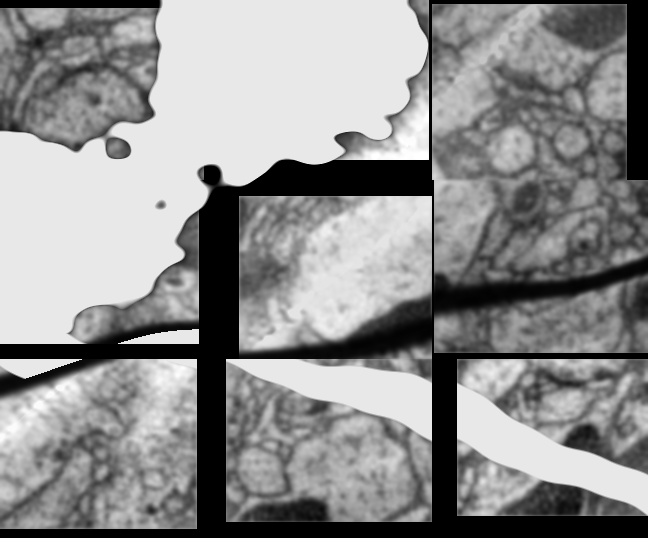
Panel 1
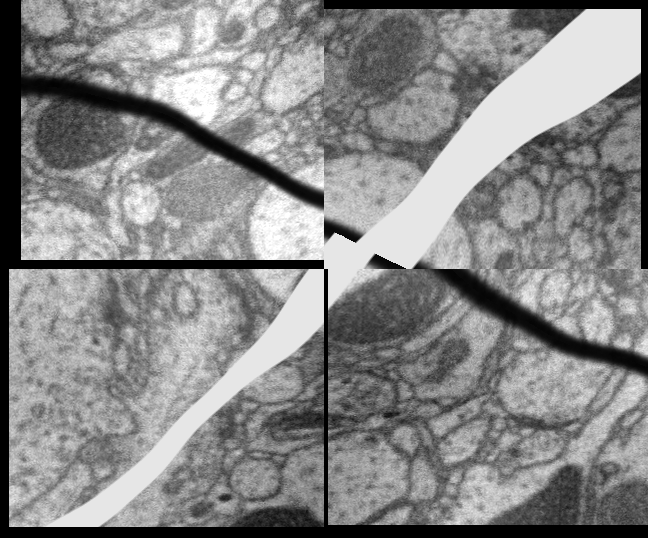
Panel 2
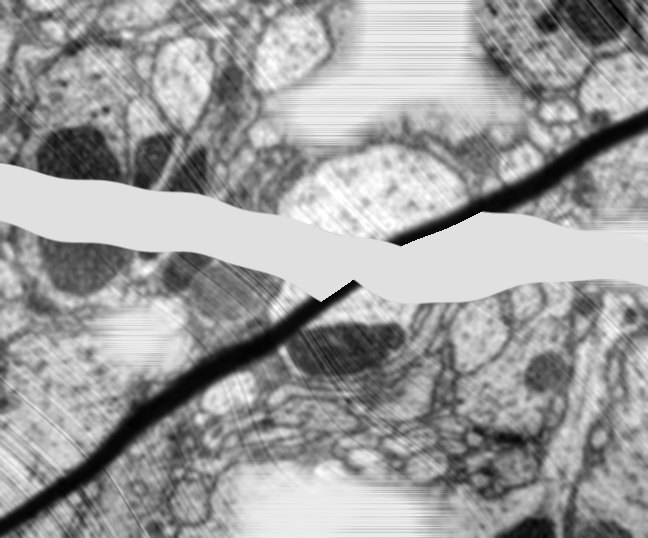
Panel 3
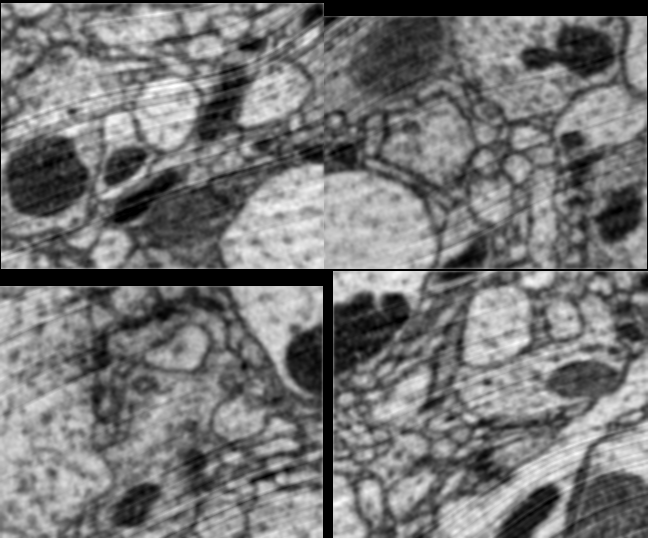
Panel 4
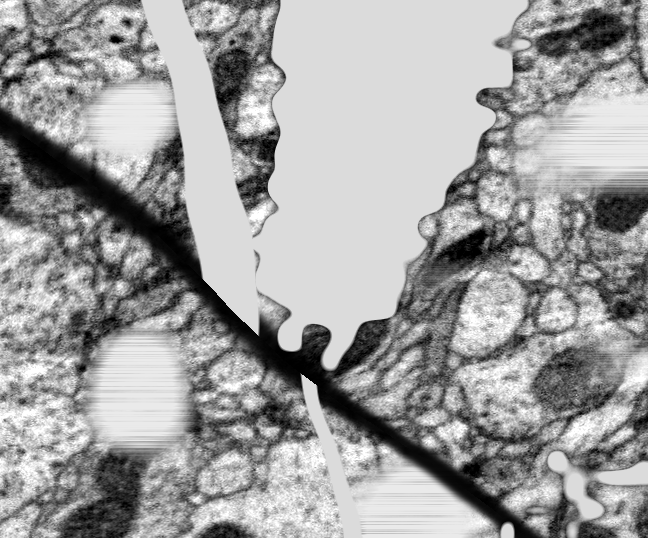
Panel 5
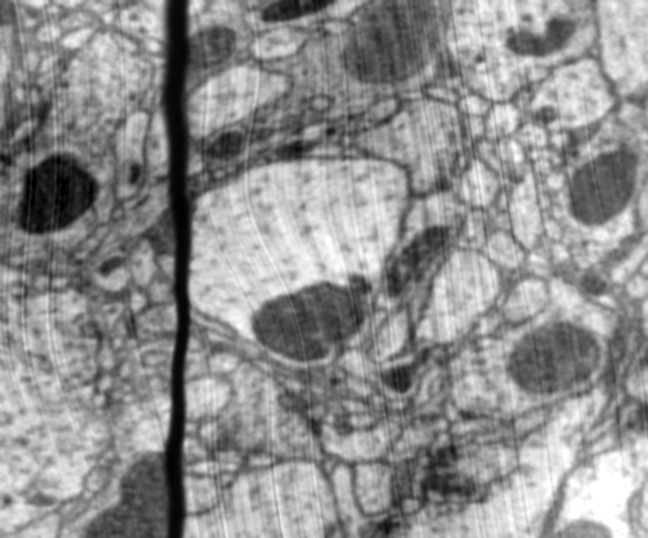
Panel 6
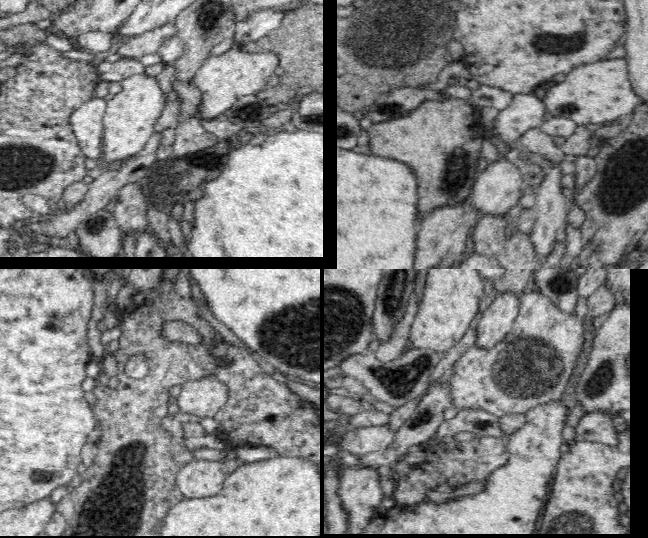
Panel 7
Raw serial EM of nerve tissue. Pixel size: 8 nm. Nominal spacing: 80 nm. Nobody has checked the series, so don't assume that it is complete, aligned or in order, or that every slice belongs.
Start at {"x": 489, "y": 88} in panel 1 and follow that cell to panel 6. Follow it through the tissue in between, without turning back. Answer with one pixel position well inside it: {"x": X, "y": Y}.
{"x": 425, "y": 137}

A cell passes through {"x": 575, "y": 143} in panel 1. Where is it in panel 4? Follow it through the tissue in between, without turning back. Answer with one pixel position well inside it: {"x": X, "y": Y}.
{"x": 544, "y": 217}

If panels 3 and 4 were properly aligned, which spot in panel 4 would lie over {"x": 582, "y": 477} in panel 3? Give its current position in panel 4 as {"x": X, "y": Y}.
{"x": 604, "y": 441}

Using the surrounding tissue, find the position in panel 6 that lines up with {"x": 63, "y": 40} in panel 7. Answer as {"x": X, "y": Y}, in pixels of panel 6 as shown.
{"x": 115, "y": 33}

